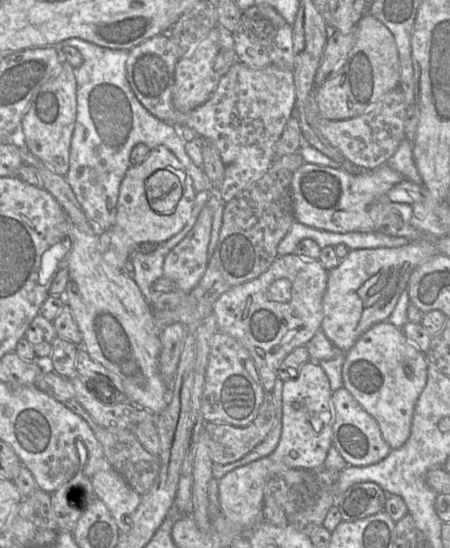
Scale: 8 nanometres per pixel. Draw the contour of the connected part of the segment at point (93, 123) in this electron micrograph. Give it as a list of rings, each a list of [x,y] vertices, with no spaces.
[[[78,38],[64,40],[54,47],[63,49],[65,46],[75,47],[83,57],[82,65],[75,70],[77,115],[65,180],[94,224],[100,230],[107,230],[114,224],[120,184],[131,166],[130,154],[137,144],[142,143],[149,149],[165,146],[184,166],[185,175],[189,175],[193,180],[196,191],[195,209],[185,227],[154,251],[141,255],[133,253],[130,256],[134,266],[133,280],[144,298],[151,302],[154,293],[153,283],[164,276],[163,264],[166,256],[192,229],[198,212],[214,193],[215,188],[203,169],[196,166],[187,155],[185,141],[178,128],[152,115],[135,96],[126,75],[128,51],[100,47]]]

